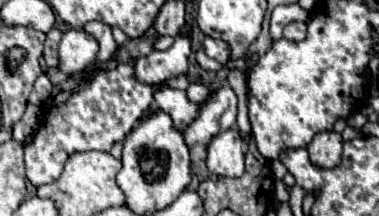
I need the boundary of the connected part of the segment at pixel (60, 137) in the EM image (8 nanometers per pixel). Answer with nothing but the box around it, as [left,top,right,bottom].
[25,22,155,188]

